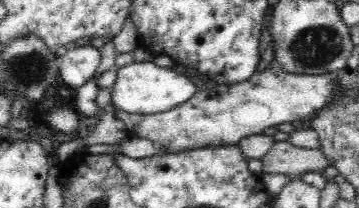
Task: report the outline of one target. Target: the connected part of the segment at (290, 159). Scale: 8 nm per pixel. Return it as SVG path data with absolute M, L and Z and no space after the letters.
M274 142L273 147L261 158L262 167L260 174L286 175L299 178L301 172L319 172L326 166L329 161L320 152L319 149L296 148L287 142Z

